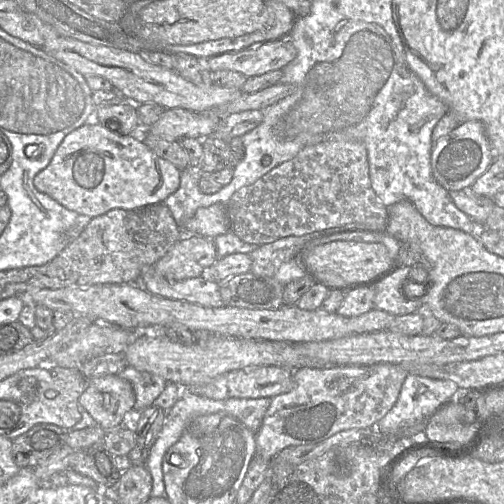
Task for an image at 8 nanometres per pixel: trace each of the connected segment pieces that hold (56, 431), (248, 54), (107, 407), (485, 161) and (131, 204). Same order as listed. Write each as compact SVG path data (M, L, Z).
M37 424L12 440L12 455L20 468L34 468L65 446L69 429Z
M273 40L247 46L239 52L216 54L199 60L210 72L230 70L251 77L282 69L296 56L296 48L290 40Z
M110 374L87 379L78 402L98 426L107 430L122 425L126 413L134 407L135 393L128 380Z
M475 120L465 121L433 145L431 170L436 181L447 191L470 189L487 171L494 158L483 124Z
M90 121L63 139L49 165L34 177L33 184L38 191L47 194L68 210L91 219L113 209L132 210L163 203L179 188L180 173L175 165L154 153L142 141L140 133L121 135L96 121Z

